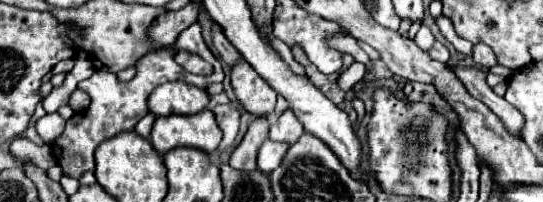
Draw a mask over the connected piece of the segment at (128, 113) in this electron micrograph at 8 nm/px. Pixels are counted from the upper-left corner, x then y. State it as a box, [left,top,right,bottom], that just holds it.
[52,24,225,178]

